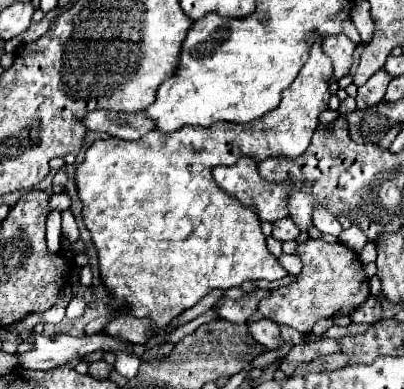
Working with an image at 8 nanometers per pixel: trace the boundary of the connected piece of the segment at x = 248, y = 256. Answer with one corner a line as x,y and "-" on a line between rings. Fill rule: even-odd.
315,39
309,51
309,59
307,63
301,67
297,79
291,83
289,89
283,91
283,99
279,103
279,107
275,107
273,111
265,113
263,117
259,117
257,121
249,121
249,123
227,123
227,121
219,121
219,125
209,125
209,127
191,127
191,129
181,129
179,133
173,133
171,137
163,137
163,133
155,133
149,131
147,135
143,135
137,141
123,141
117,137
109,137
109,139
99,139
95,141
89,149
87,155
83,159
83,163
77,167
75,171
75,181
77,181
77,191
79,191
79,199
83,203
83,219
87,229
91,231
93,243
99,251
99,269
101,269
101,277
105,287
109,289
109,293
113,295
113,303
115,307
123,307
123,305
131,305
131,315
135,317
151,317
155,327
163,327
167,325
171,319
175,319
177,315
181,315
185,309
193,307
201,297
205,297
211,289
231,289
231,287
239,287
243,281
257,281
257,279
265,279
265,281
275,281
275,279
283,279
287,277
287,271
279,265
279,261
269,253
267,245
265,245
265,235
261,233
261,223
259,217
253,209
247,209
243,205
239,205
235,199
225,197
225,193
215,185
213,177
211,177
211,167
215,165
233,165
237,163
243,155
253,155
257,161
273,157
273,155
287,155
287,157
297,157
299,153
303,153
309,147
311,135
319,125
319,113
327,109
329,105
329,81
331,81
331,73
333,73
333,65
331,59
327,59
327,55
321,49
321,41

